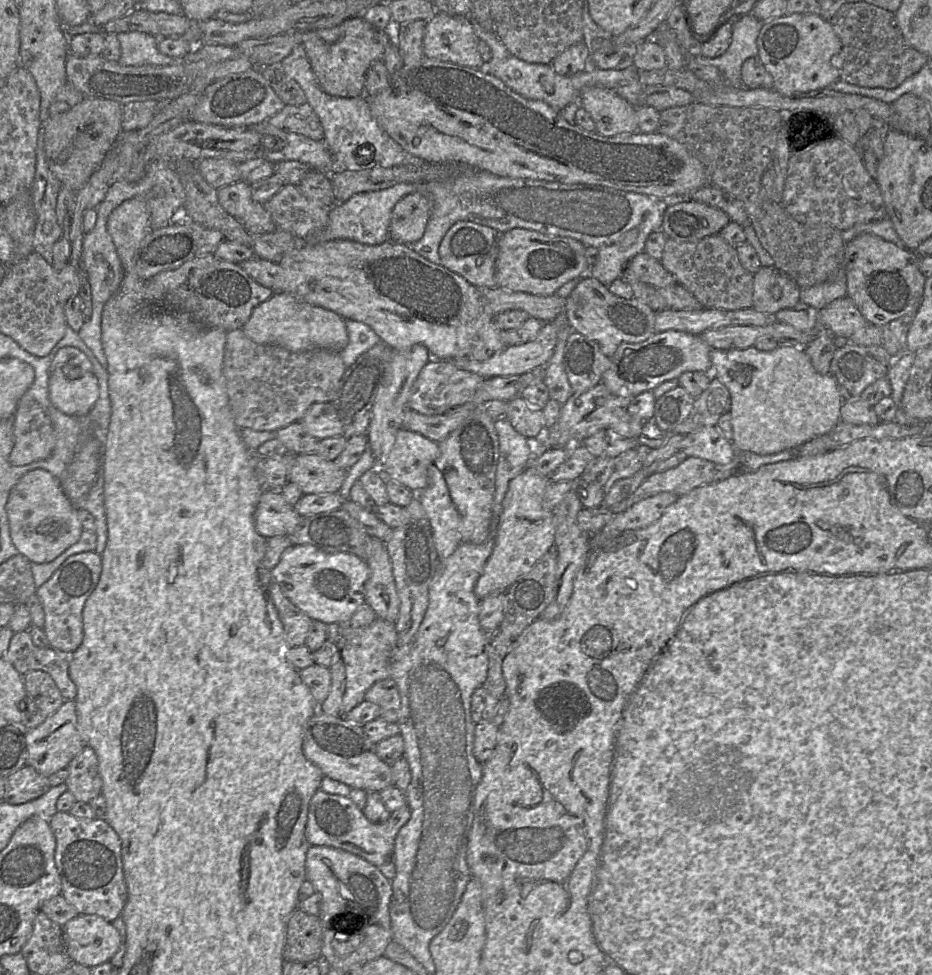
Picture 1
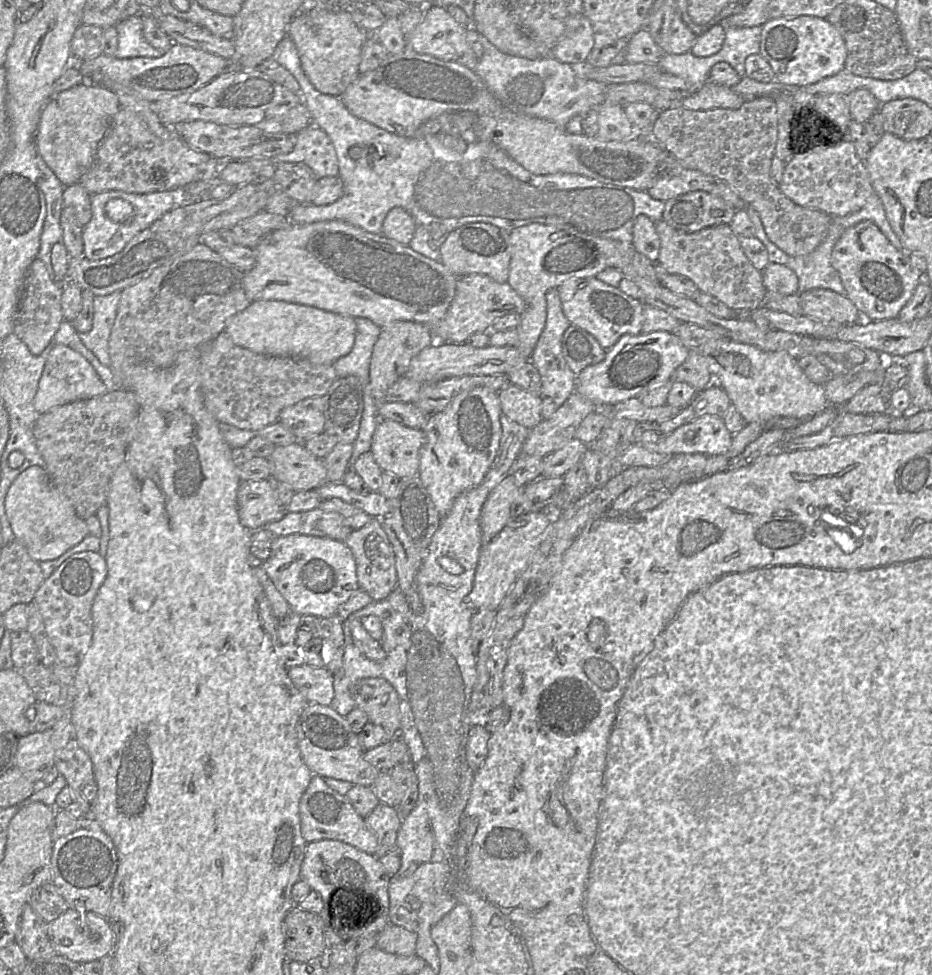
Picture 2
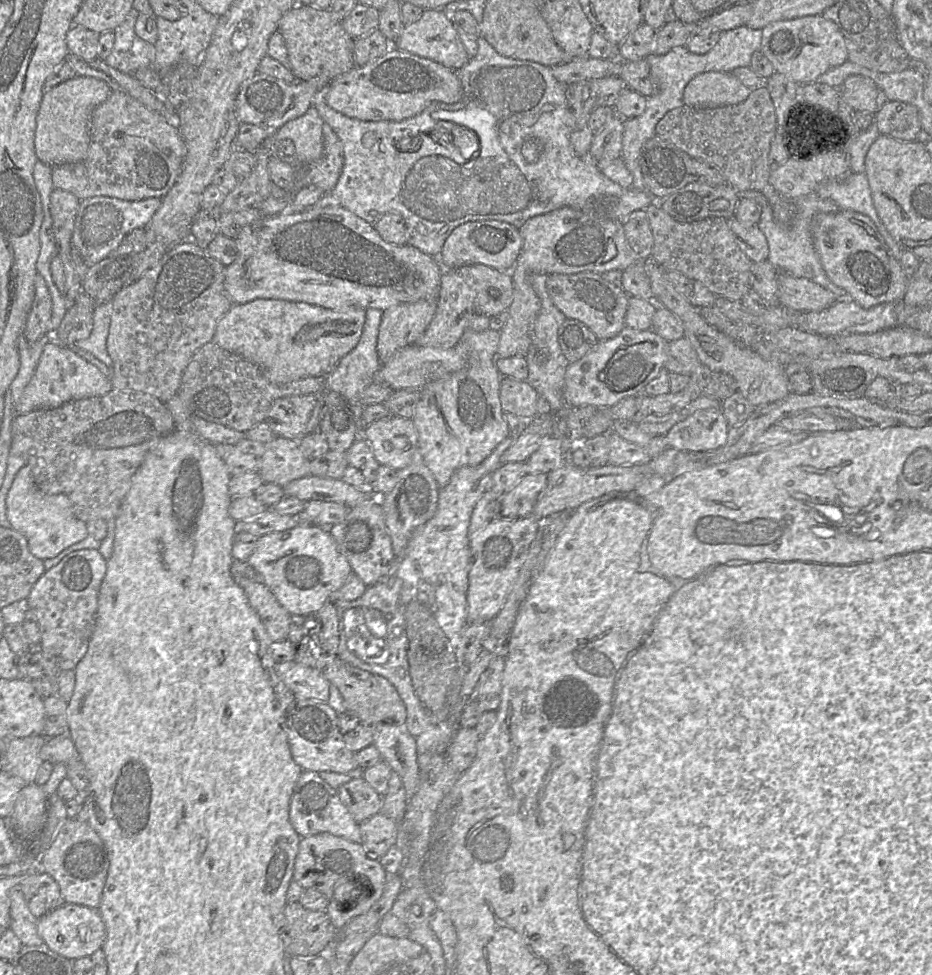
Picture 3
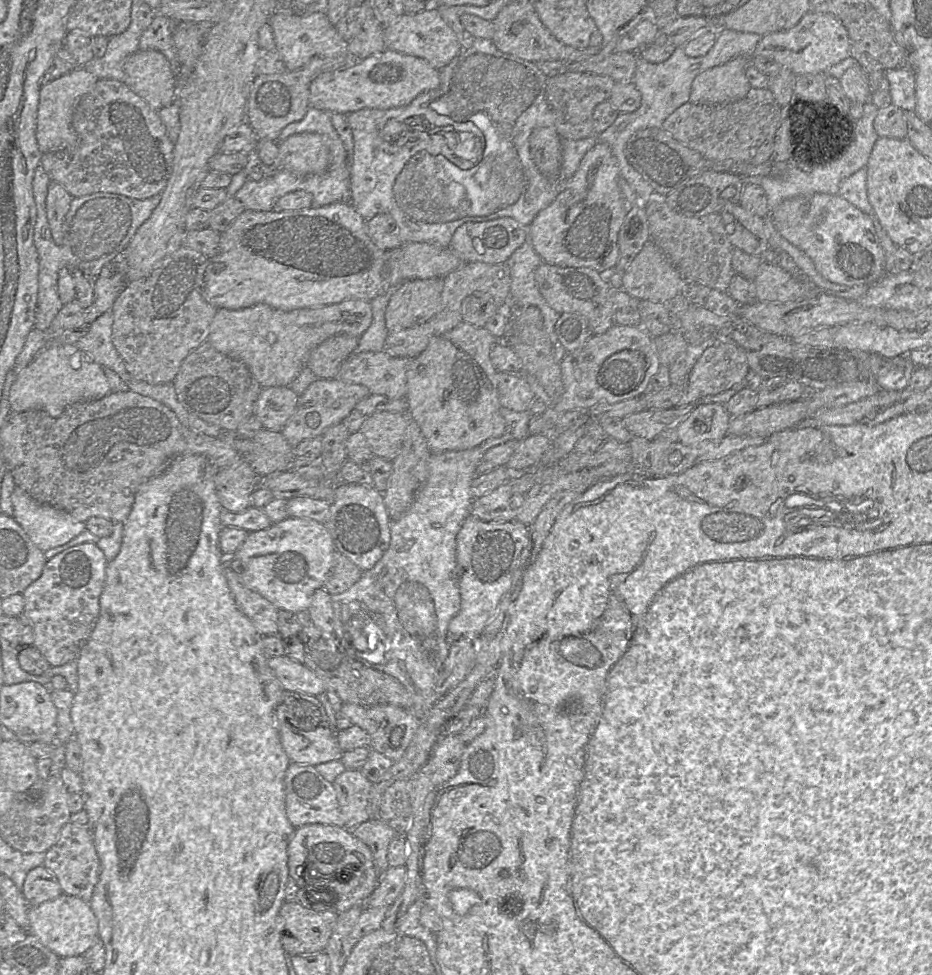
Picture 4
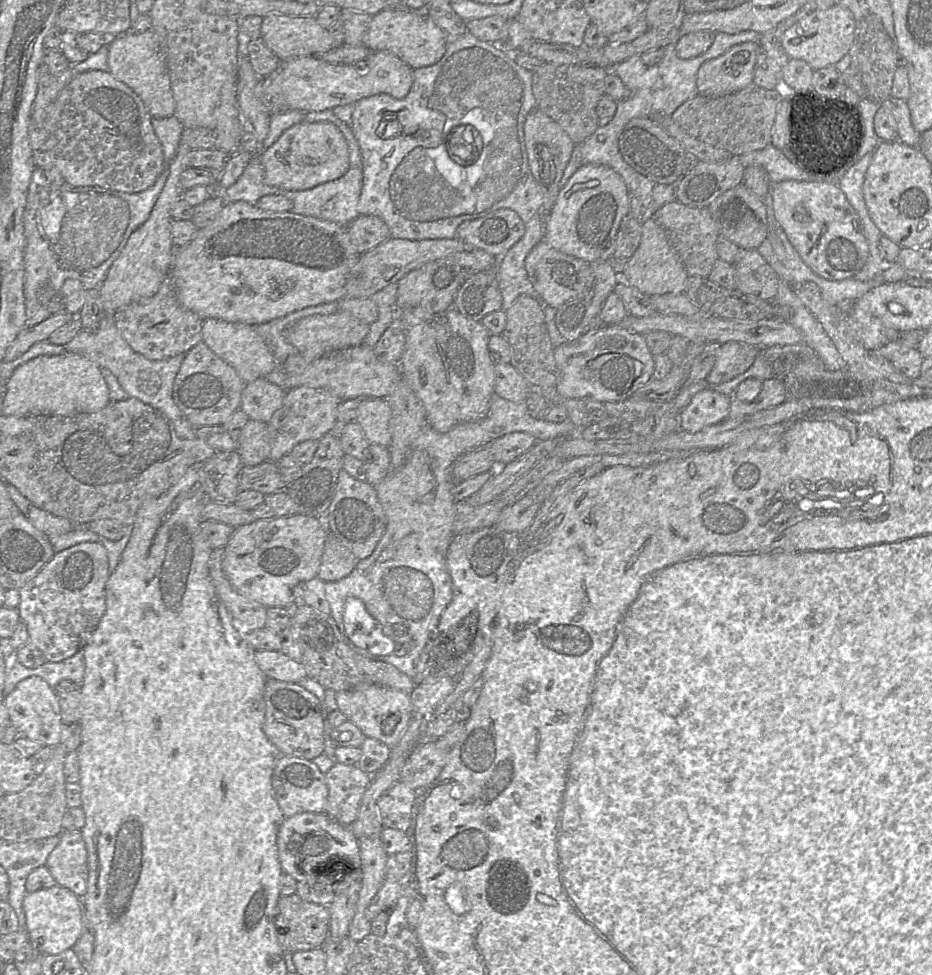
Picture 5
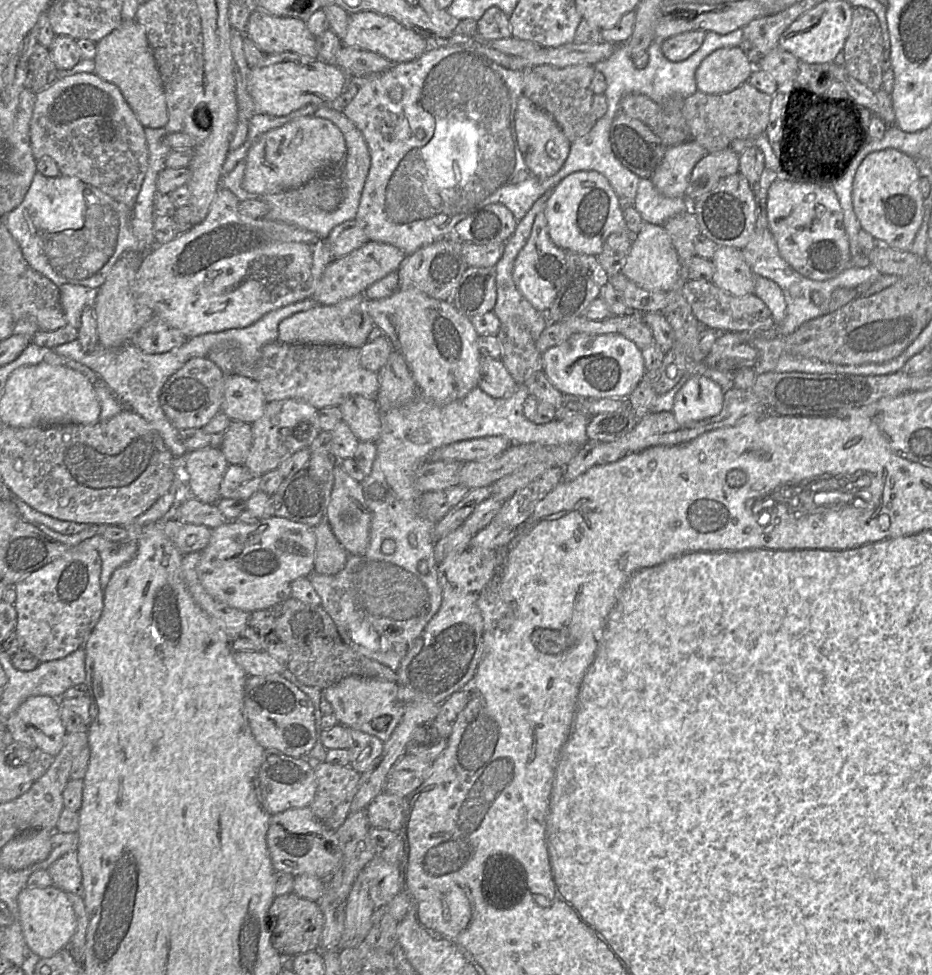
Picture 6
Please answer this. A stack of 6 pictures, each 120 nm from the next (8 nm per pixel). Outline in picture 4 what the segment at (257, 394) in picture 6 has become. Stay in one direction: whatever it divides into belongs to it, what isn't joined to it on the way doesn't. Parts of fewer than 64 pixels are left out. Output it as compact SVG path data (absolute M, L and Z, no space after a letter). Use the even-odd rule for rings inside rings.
M264 387L254 406L254 415L265 429L280 432L294 413L298 395L288 387Z

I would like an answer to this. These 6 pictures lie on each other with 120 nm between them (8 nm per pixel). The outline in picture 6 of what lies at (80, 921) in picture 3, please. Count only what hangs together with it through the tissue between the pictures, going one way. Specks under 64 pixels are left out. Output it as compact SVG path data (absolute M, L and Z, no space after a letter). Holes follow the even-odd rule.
M55 885L45 888L24 888L18 895L22 932L28 947L40 958L54 956L72 938L77 920L65 891Z

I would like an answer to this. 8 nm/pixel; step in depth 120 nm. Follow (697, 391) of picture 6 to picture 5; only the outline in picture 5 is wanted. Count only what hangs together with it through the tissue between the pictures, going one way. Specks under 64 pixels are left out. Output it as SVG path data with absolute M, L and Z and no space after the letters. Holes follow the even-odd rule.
M712 389L697 393L679 413L679 429L696 433L716 425L729 414L731 398Z

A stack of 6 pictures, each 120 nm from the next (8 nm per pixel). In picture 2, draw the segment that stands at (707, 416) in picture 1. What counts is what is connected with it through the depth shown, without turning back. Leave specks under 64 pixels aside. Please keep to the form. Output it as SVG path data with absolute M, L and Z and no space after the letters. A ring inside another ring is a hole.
M715 383L715 384L710 385L709 387L706 387L700 391L697 391L694 398L690 402L690 404L686 408L682 409L682 411L678 415L676 415L672 418L660 421L660 422L649 422L649 423L657 423L660 430L663 432L663 434L668 435L668 434L672 433L678 427L688 424L688 423L692 422L693 420L699 418L700 416L703 416L706 414L723 417L724 414L726 413L730 403L731 403L730 399L729 399L727 393L725 392L725 390L719 384Z

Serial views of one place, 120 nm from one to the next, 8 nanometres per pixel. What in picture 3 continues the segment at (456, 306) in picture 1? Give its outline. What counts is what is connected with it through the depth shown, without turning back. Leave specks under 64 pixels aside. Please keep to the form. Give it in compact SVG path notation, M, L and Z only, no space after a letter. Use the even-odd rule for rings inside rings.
M330 205L322 209L304 209L303 211L285 212L275 216L264 216L246 226L235 239L238 256L225 268L224 287L233 304L244 304L258 298L280 299L292 302L305 302L331 310L358 307L364 310L376 308L384 311L394 305L414 302L422 299L437 299L444 268L438 258L434 258L411 245L395 245L383 240L375 226L361 219L351 211L339 205Z

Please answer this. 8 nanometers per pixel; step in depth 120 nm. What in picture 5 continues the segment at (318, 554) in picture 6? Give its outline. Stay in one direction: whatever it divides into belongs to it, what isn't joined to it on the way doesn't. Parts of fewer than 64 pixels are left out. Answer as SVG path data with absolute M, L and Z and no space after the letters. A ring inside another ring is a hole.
M329 532L325 541L318 577L323 582L338 581L348 576L359 559Z

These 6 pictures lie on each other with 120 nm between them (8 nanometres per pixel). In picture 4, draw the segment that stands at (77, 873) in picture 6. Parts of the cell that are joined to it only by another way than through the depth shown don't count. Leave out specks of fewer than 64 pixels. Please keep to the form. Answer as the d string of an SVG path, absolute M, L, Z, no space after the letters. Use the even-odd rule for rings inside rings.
M67 822L61 828L58 841L45 852L43 866L56 876L62 893L89 903L99 881L101 863L87 827Z

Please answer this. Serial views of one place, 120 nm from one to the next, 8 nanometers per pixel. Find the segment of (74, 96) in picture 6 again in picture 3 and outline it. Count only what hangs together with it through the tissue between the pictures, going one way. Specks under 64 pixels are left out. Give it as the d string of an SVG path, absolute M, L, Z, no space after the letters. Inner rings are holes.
M112 91L91 114L87 157L81 162L52 167L53 187L70 192L79 200L94 196L115 197L127 201L163 198L179 176L185 156L186 144L178 128L168 124L163 116L149 110L131 96Z

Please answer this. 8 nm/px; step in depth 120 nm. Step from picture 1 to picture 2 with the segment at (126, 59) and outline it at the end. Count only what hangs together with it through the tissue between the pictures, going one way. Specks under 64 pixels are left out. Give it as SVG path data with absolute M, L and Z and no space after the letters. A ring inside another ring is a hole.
M133 15L120 20L116 25L118 48L114 54L117 59L136 57L159 58L164 52L151 46L143 36L143 18Z

